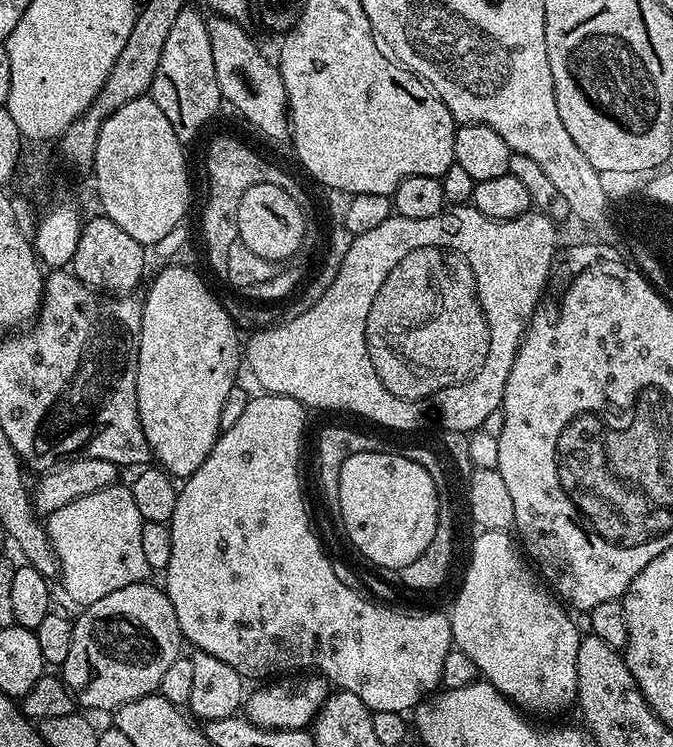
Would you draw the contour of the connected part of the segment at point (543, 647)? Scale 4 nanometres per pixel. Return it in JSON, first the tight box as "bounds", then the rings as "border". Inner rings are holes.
{"bounds":[450,531,582,718],"border":[[[481,531],[479,535],[480,537],[472,544],[472,557],[469,558],[468,569],[464,572],[464,585],[461,586],[460,593],[457,594],[456,601],[452,604],[452,612],[450,611],[453,645],[455,645],[462,654],[467,654],[469,658],[473,660],[477,673],[479,673],[487,683],[494,685],[507,700],[511,700],[521,712],[532,718],[537,718],[536,716],[556,716],[559,712],[564,712],[568,707],[573,707],[573,705],[576,704],[578,646],[582,639],[582,632],[576,629],[575,622],[568,617],[568,615],[570,615],[569,609],[534,575],[533,569],[529,567],[525,557],[522,555],[521,549],[517,547],[513,537],[509,535],[508,532]]]}

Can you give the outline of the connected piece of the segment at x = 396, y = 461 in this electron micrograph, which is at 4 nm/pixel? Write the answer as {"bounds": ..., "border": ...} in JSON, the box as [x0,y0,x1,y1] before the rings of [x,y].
{"bounds":[338,450,442,568],"border":[[[361,450],[346,462],[342,462],[342,470],[338,478],[338,511],[344,523],[344,532],[348,540],[369,560],[380,568],[405,568],[410,562],[417,560],[430,546],[436,533],[436,524],[442,519],[440,512],[440,496],[436,493],[438,481],[430,478],[430,474],[411,455],[399,456],[396,452],[368,452]]]}

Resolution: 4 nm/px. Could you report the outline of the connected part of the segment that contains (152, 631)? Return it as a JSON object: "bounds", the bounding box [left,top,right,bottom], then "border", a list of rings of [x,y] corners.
{"bounds":[62,582,182,713],"border":[[[152,582],[122,586],[122,590],[114,590],[110,594],[106,594],[106,598],[98,598],[98,602],[87,605],[81,612],[84,613],[82,613],[80,617],[75,617],[72,626],[70,654],[66,654],[66,662],[62,666],[62,679],[64,685],[72,691],[72,697],[75,698],[77,705],[79,705],[81,709],[97,708],[100,712],[109,711],[108,713],[111,713],[126,702],[134,702],[134,698],[153,695],[160,687],[162,674],[166,674],[167,668],[182,654],[182,648],[180,648],[180,644],[182,645],[182,637],[180,634],[180,627],[178,626],[178,614],[174,614],[174,606],[170,602],[167,591],[160,586],[155,588]]]}

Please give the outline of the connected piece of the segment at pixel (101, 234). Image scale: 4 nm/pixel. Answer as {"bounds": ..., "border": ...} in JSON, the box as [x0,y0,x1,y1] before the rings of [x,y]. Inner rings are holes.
{"bounds":[70,214,145,294],"border":[[[97,214],[83,221],[78,250],[74,252],[70,271],[87,288],[95,288],[105,294],[132,294],[137,291],[135,288],[144,276],[144,252],[145,245],[134,242],[134,238],[130,238],[118,222]]]}

